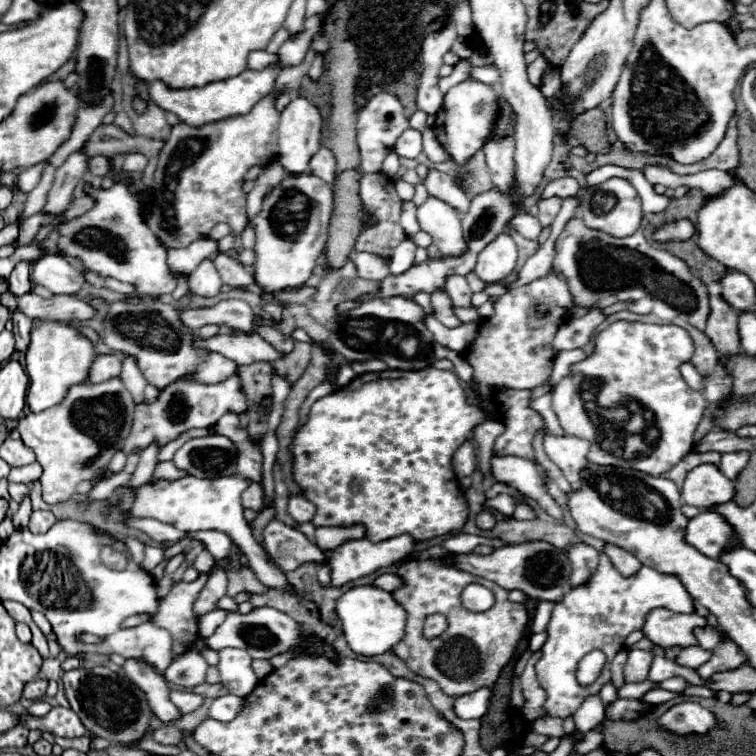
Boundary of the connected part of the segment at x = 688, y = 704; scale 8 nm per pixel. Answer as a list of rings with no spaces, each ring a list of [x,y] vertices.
[[[682,701],[674,707],[670,707],[660,719],[658,725],[662,729],[668,729],[676,735],[686,735],[686,733],[708,733],[716,725],[716,717],[704,709],[698,703],[692,701]]]

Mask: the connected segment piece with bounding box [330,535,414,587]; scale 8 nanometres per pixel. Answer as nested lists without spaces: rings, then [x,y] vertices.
[[[400,535],[380,543],[372,543],[366,537],[350,539],[336,547],[330,559],[332,585],[340,587],[348,581],[374,573],[380,567],[390,567],[402,561],[412,551],[414,551],[412,535]]]

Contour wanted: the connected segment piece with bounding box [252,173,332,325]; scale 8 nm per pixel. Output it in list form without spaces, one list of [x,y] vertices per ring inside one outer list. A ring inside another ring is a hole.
[[[302,173],[296,177],[286,177],[264,201],[262,211],[254,217],[254,233],[256,233],[256,245],[254,245],[254,253],[256,253],[256,261],[254,261],[254,281],[256,285],[262,289],[260,297],[264,301],[262,307],[262,315],[272,321],[274,325],[278,325],[282,321],[286,303],[278,301],[274,295],[292,287],[292,289],[304,289],[306,281],[312,277],[312,269],[316,267],[318,257],[324,251],[324,241],[328,239],[328,223],[330,223],[330,215],[332,215],[332,187],[328,183],[324,183],[322,179],[310,175],[310,173]],[[292,195],[304,195],[310,203],[310,209],[306,211],[306,225],[302,229],[298,229],[298,233],[294,237],[282,237],[270,223],[270,213],[276,207],[276,203],[286,201]]]

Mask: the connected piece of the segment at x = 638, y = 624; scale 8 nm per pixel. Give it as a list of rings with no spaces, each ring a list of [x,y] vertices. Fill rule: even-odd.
[[[600,553],[600,565],[596,573],[592,575],[588,585],[574,587],[570,593],[564,595],[560,603],[556,603],[552,611],[552,619],[548,623],[548,641],[542,647],[542,657],[536,663],[538,683],[546,691],[546,703],[544,711],[552,717],[570,717],[574,711],[582,705],[582,701],[598,693],[600,687],[610,679],[610,661],[612,657],[624,647],[624,639],[636,631],[642,629],[644,617],[648,611],[656,607],[666,607],[676,613],[692,613],[692,597],[688,595],[686,587],[672,575],[662,575],[654,571],[652,567],[642,567],[632,577],[622,577],[618,569],[612,565],[608,555]],[[600,649],[606,655],[606,665],[600,673],[600,677],[588,685],[582,687],[576,679],[578,663],[584,655],[590,651]]]

